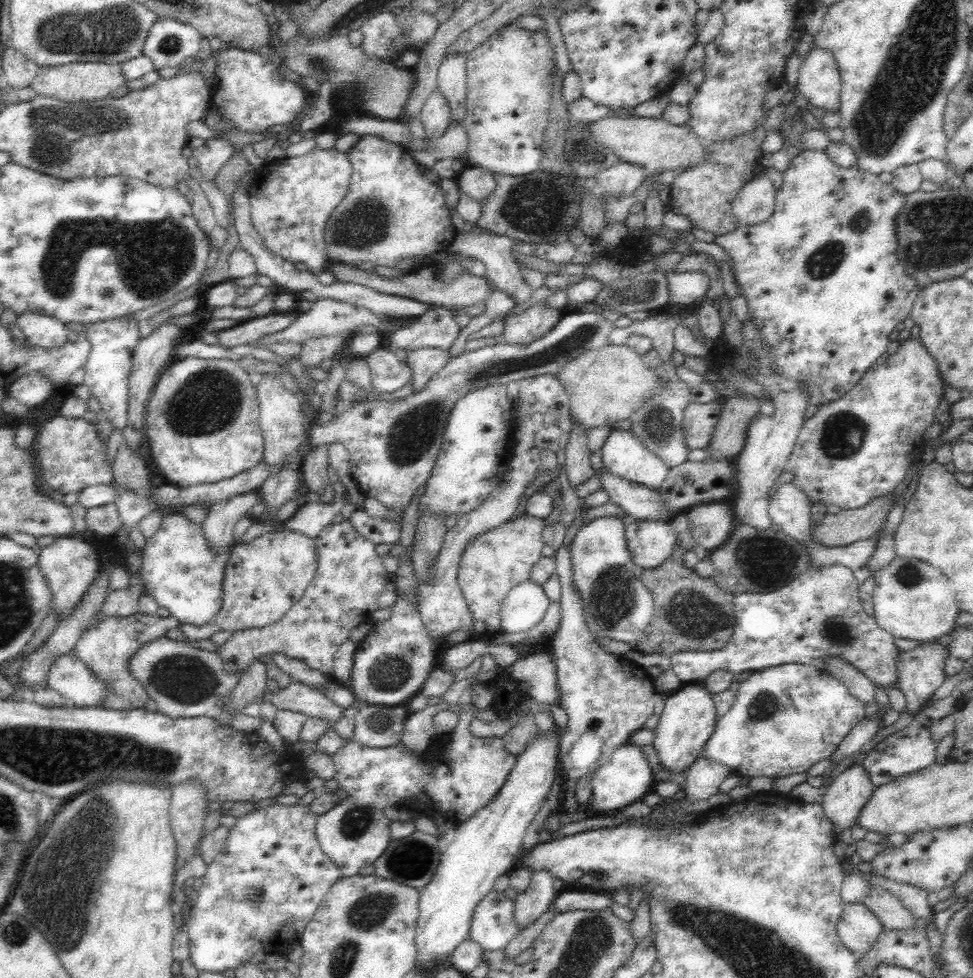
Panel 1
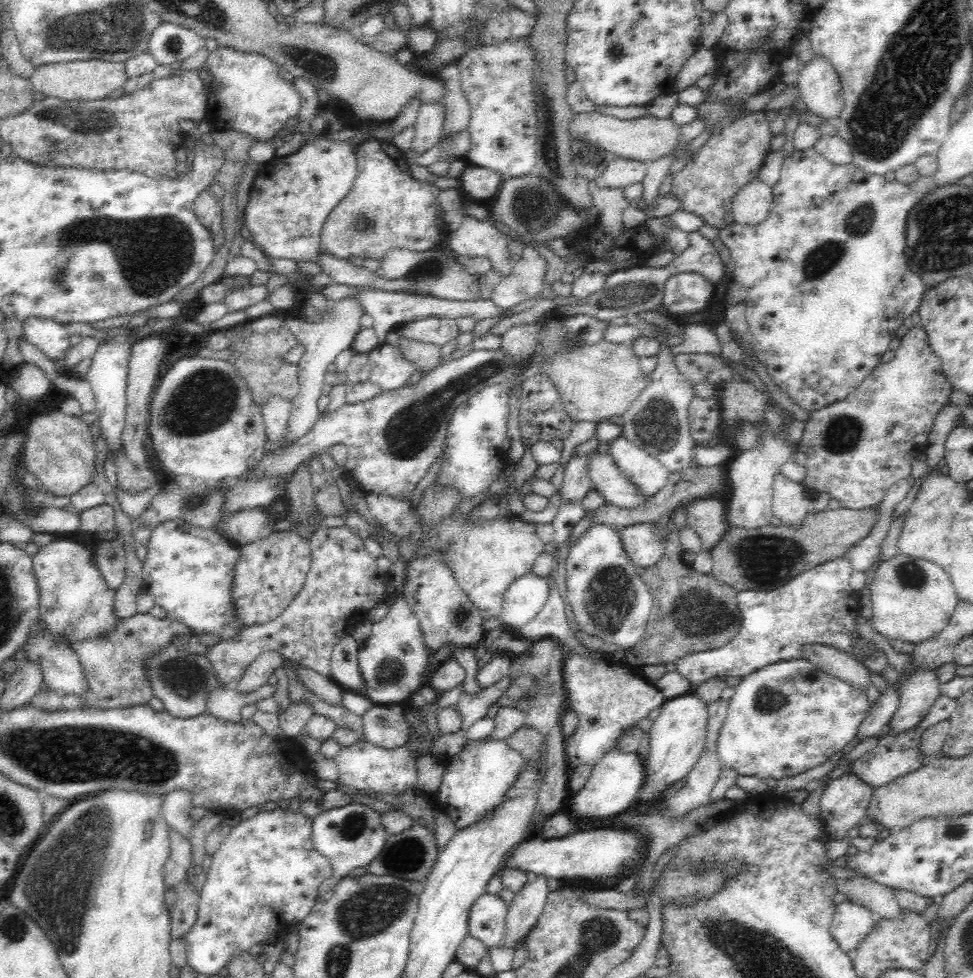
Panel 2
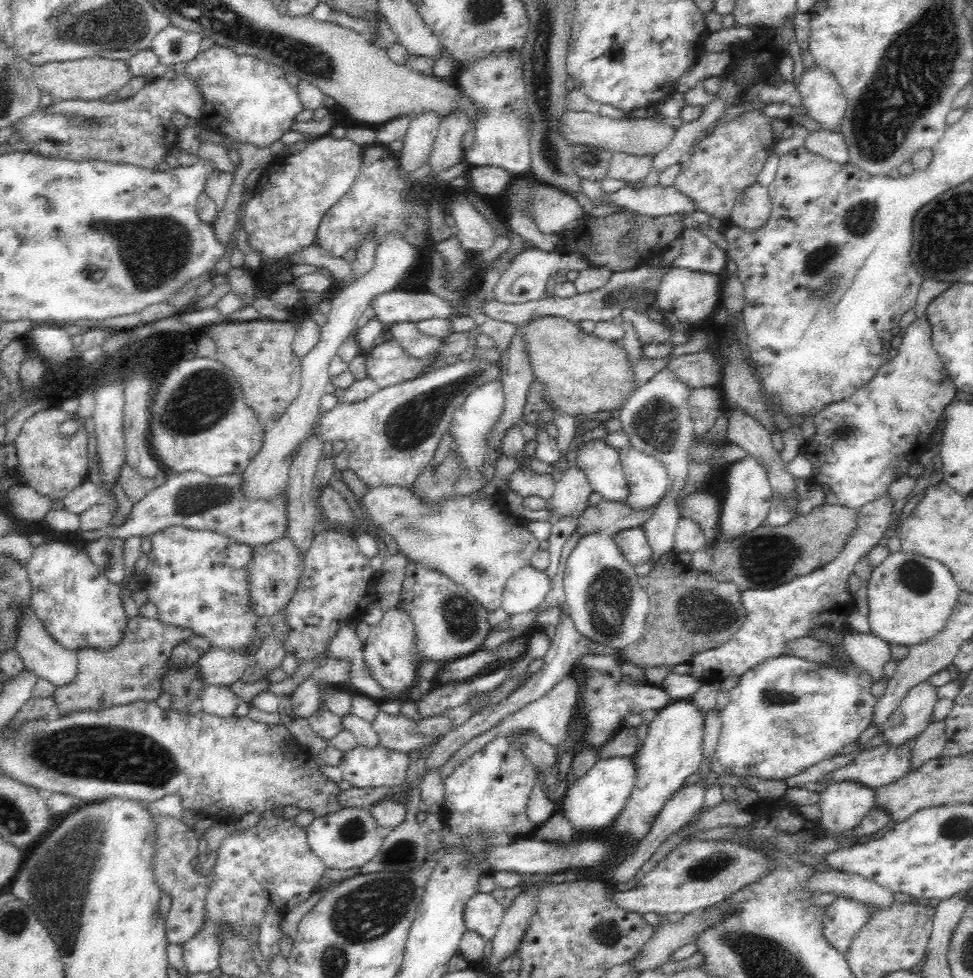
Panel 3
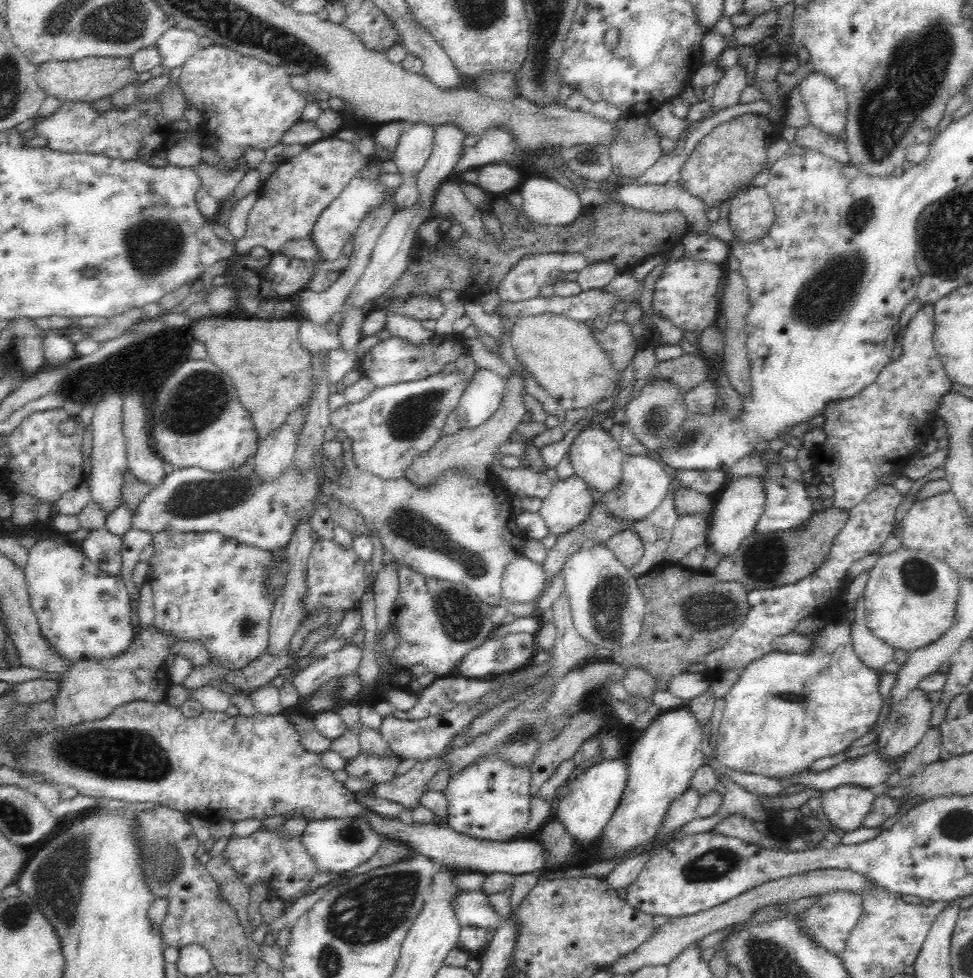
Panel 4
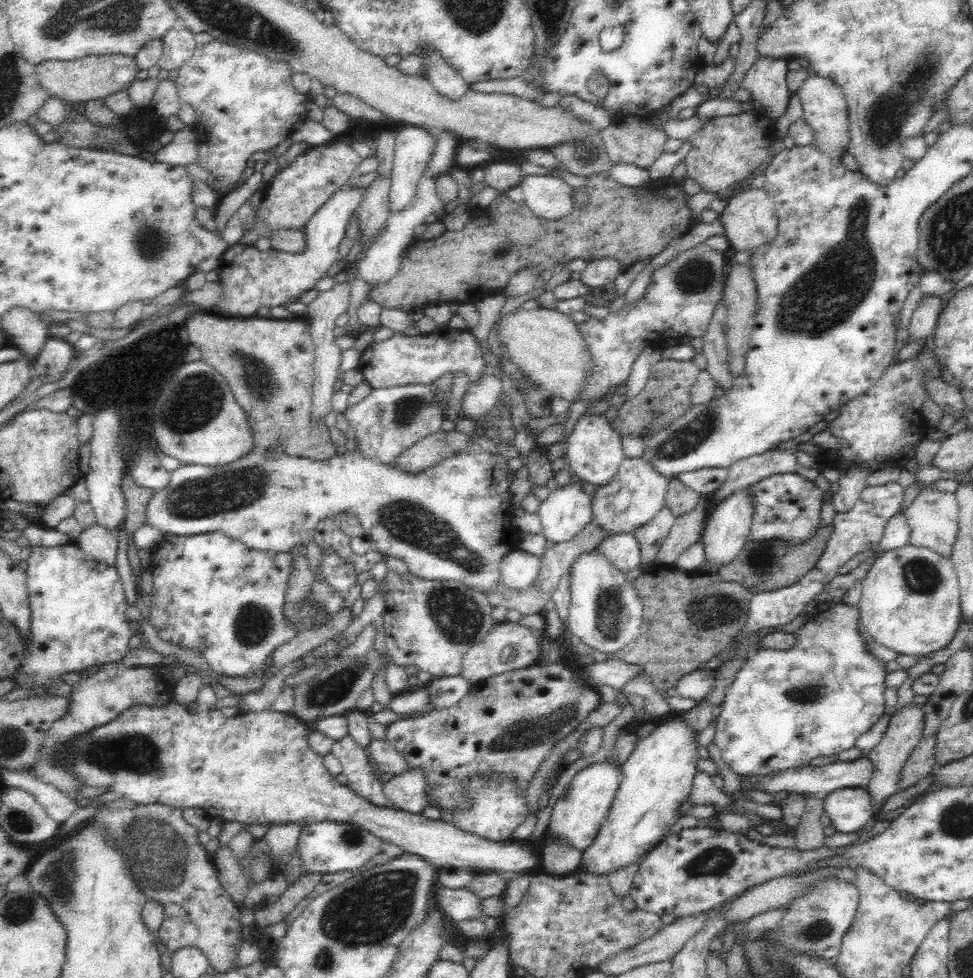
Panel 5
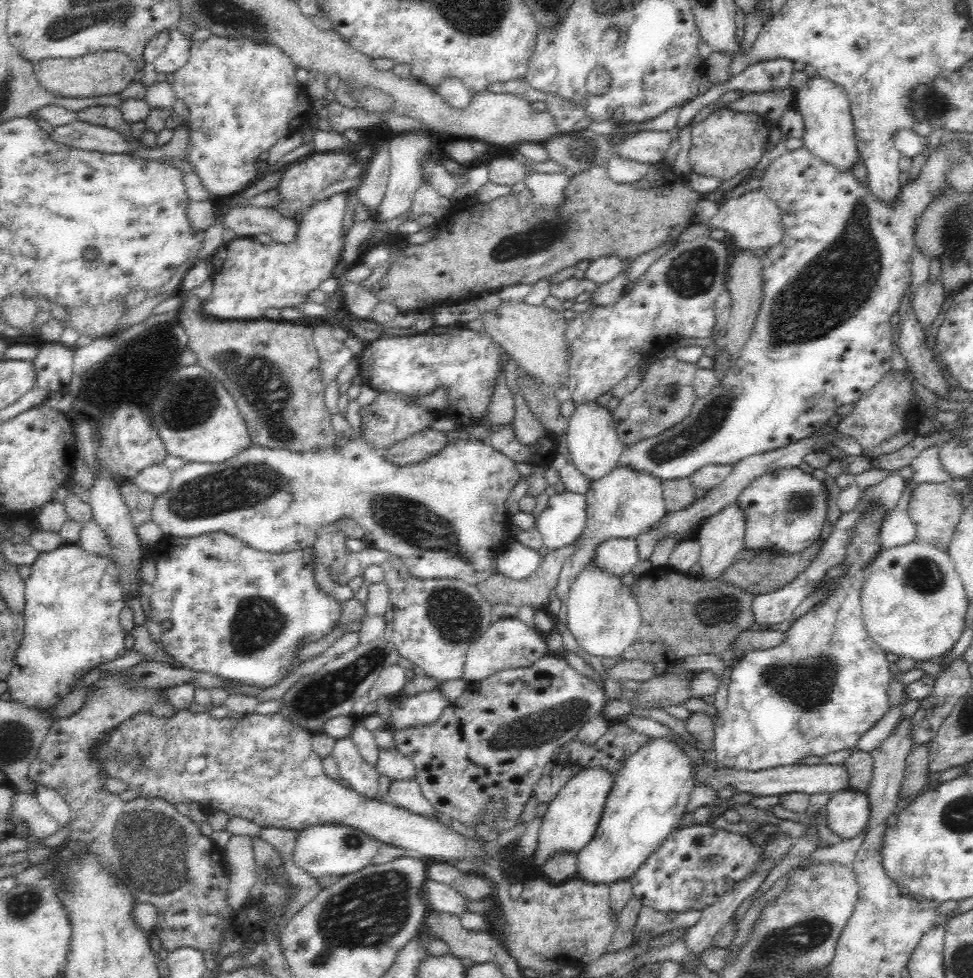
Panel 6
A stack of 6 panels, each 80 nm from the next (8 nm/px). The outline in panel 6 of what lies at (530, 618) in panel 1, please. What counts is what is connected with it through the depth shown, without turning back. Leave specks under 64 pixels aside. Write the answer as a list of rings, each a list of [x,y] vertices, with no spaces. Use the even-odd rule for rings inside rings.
[[[512,539],[497,555],[497,570],[510,579],[524,580],[538,567],[542,552],[524,547],[520,542]]]

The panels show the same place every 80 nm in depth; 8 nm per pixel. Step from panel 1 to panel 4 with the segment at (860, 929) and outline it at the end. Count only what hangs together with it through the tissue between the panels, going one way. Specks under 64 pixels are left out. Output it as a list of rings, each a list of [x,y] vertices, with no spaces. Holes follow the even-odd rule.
[[[828,892],[820,895],[820,902],[801,912],[801,924],[805,934],[809,934],[820,946],[832,954],[840,954],[852,929],[859,923],[863,911],[861,896],[852,892]]]

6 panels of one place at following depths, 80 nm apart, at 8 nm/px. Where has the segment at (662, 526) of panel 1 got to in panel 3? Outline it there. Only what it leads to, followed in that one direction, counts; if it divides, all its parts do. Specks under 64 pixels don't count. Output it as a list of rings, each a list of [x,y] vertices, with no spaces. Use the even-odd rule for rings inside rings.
[[[641,526],[626,528],[613,535],[613,539],[632,566],[646,564],[652,556],[652,547]]]

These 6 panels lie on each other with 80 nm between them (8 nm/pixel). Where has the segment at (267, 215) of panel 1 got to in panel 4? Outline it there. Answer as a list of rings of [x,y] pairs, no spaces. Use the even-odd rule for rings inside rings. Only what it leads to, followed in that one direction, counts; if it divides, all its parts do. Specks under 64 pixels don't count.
[[[334,136],[324,138],[315,144],[308,145],[300,154],[280,162],[276,170],[258,185],[258,199],[246,221],[246,234],[237,240],[235,252],[239,254],[247,253],[248,250],[256,248],[256,246],[264,247],[267,253],[282,253],[282,247],[290,241],[300,239],[310,239],[312,229],[320,214],[340,196],[340,193],[355,180],[360,170],[367,164],[368,158],[364,157],[357,146],[346,140],[340,140]]]

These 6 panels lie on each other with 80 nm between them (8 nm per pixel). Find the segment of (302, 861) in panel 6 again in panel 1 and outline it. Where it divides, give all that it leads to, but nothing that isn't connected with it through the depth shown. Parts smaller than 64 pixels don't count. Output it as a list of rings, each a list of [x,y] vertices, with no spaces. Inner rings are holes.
[[[473,703],[465,706],[459,715],[459,721],[452,732],[436,735],[426,753],[416,755],[405,744],[397,742],[395,746],[387,748],[370,748],[361,746],[352,740],[344,743],[336,754],[332,755],[336,772],[333,776],[338,782],[338,788],[346,792],[346,797],[338,800],[325,813],[317,815],[315,833],[323,851],[336,863],[342,877],[358,874],[363,866],[375,864],[391,843],[390,823],[384,810],[386,807],[406,806],[420,803],[420,808],[426,812],[436,812],[444,820],[461,822],[484,808],[496,792],[502,788],[504,780],[508,778],[510,770],[516,763],[517,756],[509,754],[504,749],[499,737],[476,737],[468,731],[468,724],[472,722]]]

